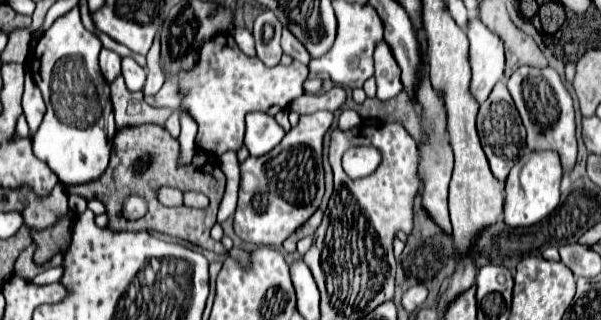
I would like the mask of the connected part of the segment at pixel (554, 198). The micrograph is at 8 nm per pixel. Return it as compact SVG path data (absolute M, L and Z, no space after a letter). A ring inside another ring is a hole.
M526 152L516 166L510 170L506 180L506 202L504 202L504 220L512 228L530 226L546 218L560 204L560 180L562 164L558 152Z

